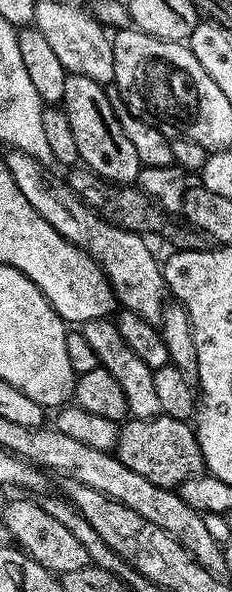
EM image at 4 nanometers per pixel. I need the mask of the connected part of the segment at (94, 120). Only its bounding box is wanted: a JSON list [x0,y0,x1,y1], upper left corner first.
[61,74,141,187]

